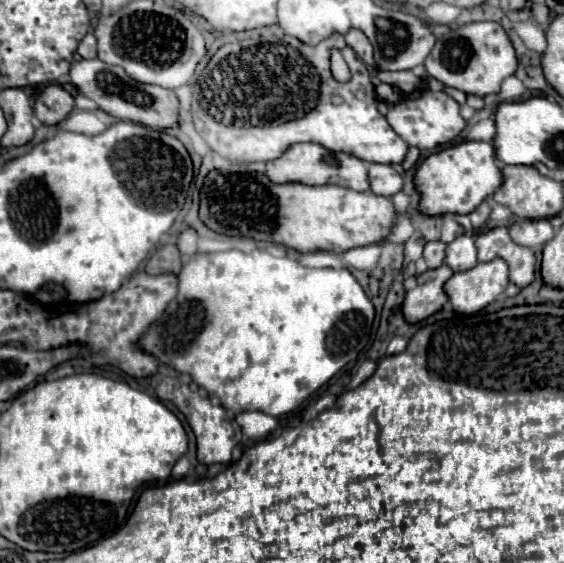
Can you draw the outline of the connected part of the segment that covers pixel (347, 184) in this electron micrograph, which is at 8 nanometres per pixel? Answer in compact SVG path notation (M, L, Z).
M294 144L290 146L278 160L266 164L266 174L276 184L298 182L306 186L322 186L322 184L336 184L344 188L352 188L358 192L370 190L368 184L368 168L356 156L344 152L330 152L320 144Z

